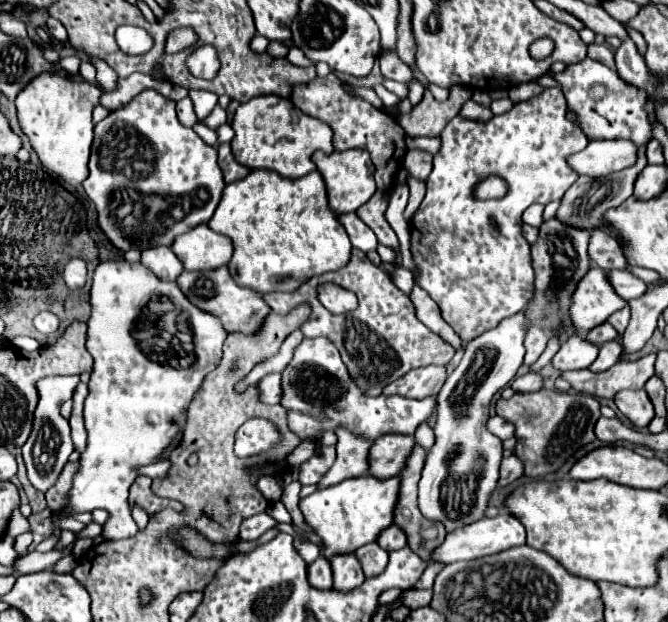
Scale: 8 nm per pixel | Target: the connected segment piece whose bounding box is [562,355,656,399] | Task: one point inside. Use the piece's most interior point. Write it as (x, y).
(633, 375)

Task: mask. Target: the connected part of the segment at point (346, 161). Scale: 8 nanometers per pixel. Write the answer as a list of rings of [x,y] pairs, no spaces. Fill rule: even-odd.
[[[350,149],[350,151],[342,151],[342,153],[334,151],[332,155],[324,155],[322,151],[316,151],[312,161],[316,163],[320,175],[324,177],[326,191],[328,191],[328,203],[336,215],[356,211],[360,205],[364,205],[374,195],[374,191],[376,191],[374,165],[366,151]]]

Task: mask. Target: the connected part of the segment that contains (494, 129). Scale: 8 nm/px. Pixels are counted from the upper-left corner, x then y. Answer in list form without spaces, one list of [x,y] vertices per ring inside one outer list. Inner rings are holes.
[[[550,87],[550,89],[544,89],[540,95],[528,99],[528,101],[522,101],[522,103],[516,103],[508,113],[504,115],[494,115],[490,121],[486,123],[476,123],[476,121],[466,121],[462,117],[454,117],[446,129],[440,133],[440,139],[442,139],[442,147],[440,151],[434,155],[434,169],[426,181],[426,197],[422,201],[422,205],[418,207],[418,211],[414,213],[412,221],[410,221],[410,251],[412,251],[412,259],[416,263],[416,275],[414,275],[414,281],[418,287],[422,287],[440,307],[442,311],[442,317],[444,321],[462,337],[462,341],[472,341],[474,337],[478,337],[480,333],[488,331],[490,327],[496,327],[498,321],[518,313],[518,311],[524,311],[526,305],[532,301],[534,297],[534,269],[532,269],[532,263],[530,263],[530,245],[528,241],[522,237],[522,213],[524,209],[528,209],[532,203],[550,203],[554,199],[560,199],[568,187],[578,179],[578,175],[568,167],[566,163],[566,157],[570,153],[576,153],[576,151],[582,151],[586,145],[588,145],[588,137],[572,123],[566,119],[566,99],[562,95],[562,91],[558,87]],[[488,175],[500,175],[508,181],[510,185],[510,191],[504,199],[498,199],[498,201],[478,201],[472,197],[472,189],[474,185],[488,177]]]

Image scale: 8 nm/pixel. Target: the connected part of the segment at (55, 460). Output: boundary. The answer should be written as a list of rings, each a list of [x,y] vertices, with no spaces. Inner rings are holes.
[[[78,375],[73,376],[51,376],[38,379],[36,381],[36,389],[38,389],[38,407],[34,411],[34,423],[32,423],[32,433],[28,437],[28,441],[22,445],[22,457],[28,469],[28,479],[30,483],[46,493],[58,479],[62,467],[66,465],[70,453],[74,451],[74,443],[70,437],[70,425],[68,419],[62,417],[60,407],[64,401],[72,399],[72,393],[76,389],[80,378]]]

